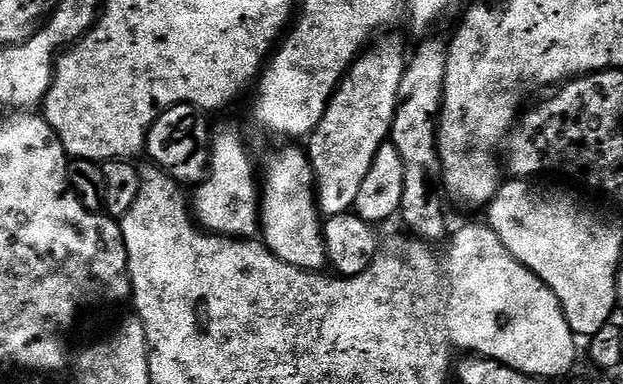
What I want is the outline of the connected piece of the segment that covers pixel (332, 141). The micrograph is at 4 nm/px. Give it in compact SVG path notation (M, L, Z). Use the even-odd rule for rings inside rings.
M384 36L370 43L341 77L319 126L313 129L307 140L307 155L313 167L317 190L317 206L326 217L338 216L353 208L355 198L359 198L359 190L367 179L367 170L371 170L375 154L379 154L379 146L389 140L399 98L399 82L403 82L405 73L407 51L399 37Z

